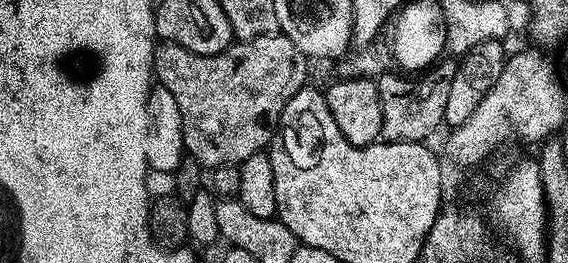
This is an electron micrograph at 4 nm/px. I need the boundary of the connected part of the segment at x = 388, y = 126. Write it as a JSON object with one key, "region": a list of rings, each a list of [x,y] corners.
{"region":[[[440,60],[434,66],[435,81],[414,81],[411,75],[400,75],[392,71],[378,78],[381,95],[381,115],[383,116],[382,136],[389,141],[426,142],[427,136],[438,125],[444,124],[445,102],[449,99],[449,83],[453,83],[456,62]]]}

